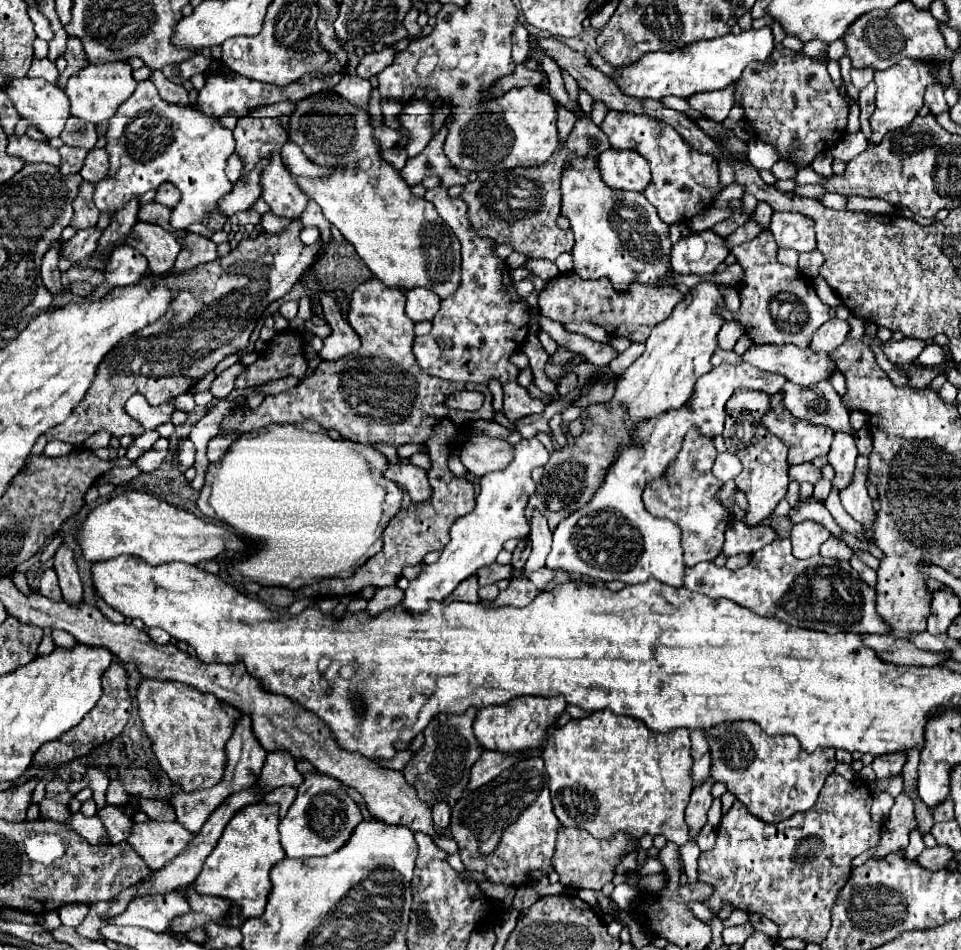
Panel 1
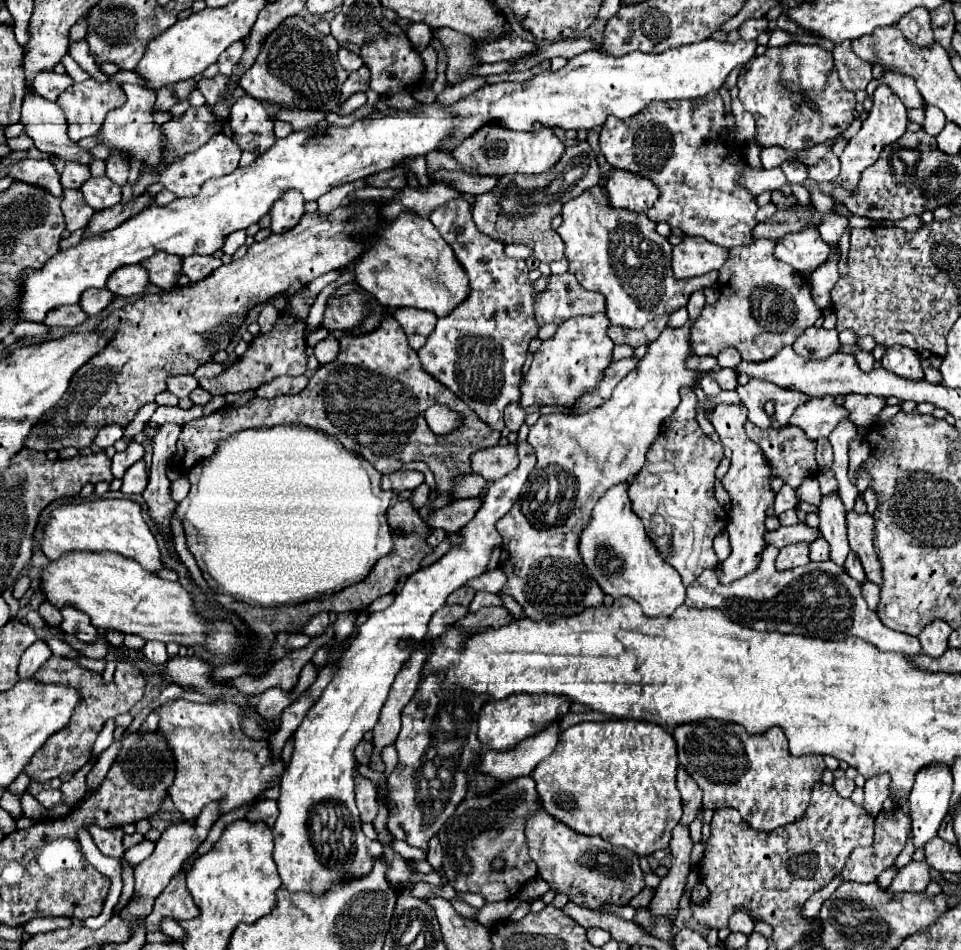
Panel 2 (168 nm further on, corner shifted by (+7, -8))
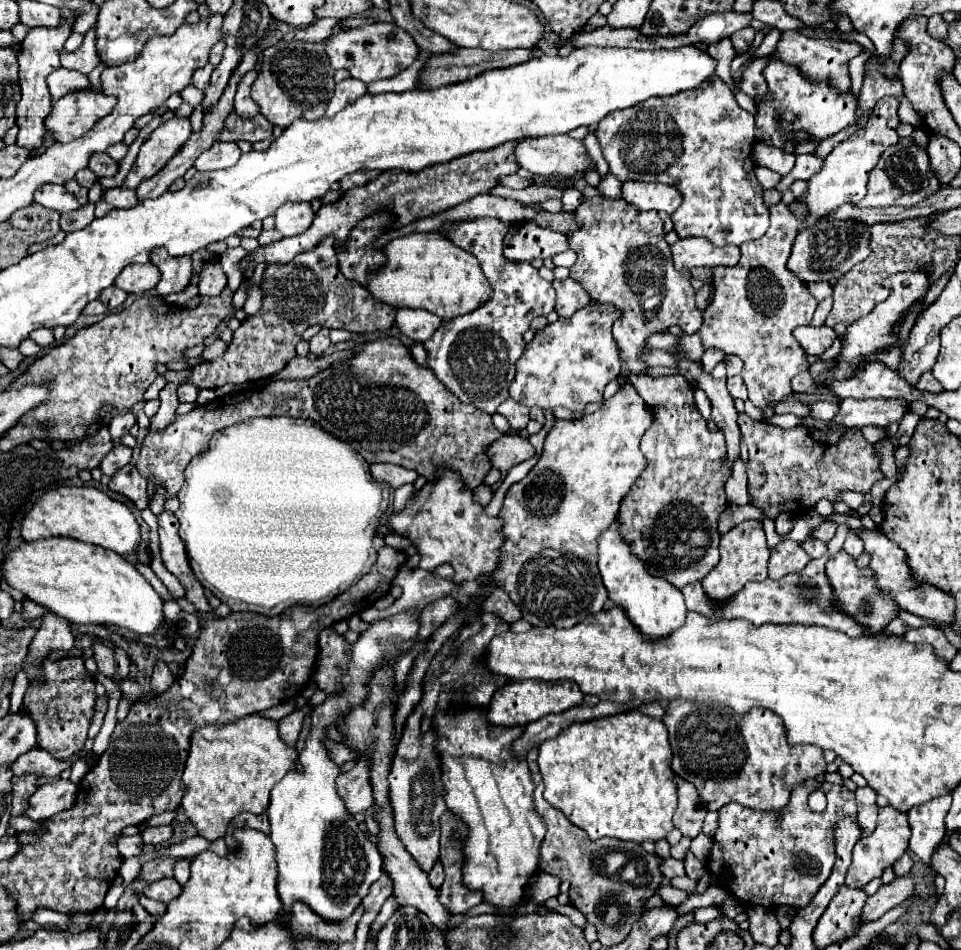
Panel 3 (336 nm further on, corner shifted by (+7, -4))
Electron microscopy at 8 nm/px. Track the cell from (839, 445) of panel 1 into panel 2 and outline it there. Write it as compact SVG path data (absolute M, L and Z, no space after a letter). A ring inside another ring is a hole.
M838 494L824 496L818 516L820 516L822 538L830 546L830 560L842 566L850 552L850 546L846 538L846 512L844 504L840 504L840 496Z

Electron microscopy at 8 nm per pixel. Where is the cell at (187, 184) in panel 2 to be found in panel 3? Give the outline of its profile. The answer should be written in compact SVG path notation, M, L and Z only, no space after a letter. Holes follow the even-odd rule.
M216 140L216 144L212 144L208 150L204 150L196 158L194 168L196 170L224 170L224 168L230 168L232 164L236 164L240 154L242 152L236 146L236 142Z

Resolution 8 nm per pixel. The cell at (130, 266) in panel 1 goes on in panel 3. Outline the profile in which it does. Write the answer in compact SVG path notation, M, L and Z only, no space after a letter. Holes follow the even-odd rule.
M142 264L142 266L128 266L120 276L116 278L116 286L124 292L142 294L150 288L154 288L160 280L160 270L154 264Z

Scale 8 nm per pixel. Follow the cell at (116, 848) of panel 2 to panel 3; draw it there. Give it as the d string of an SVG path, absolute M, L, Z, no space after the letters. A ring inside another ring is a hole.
M120 834L116 838L116 848L122 854L122 858L138 856L138 854L142 854L142 838L140 838L140 834L136 834L136 836L124 836L124 834Z

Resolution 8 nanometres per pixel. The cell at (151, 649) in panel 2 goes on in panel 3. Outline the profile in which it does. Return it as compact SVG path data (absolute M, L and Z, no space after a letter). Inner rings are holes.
M156 660L154 674L152 674L152 690L160 694L160 692L164 692L172 682L174 682L174 676L172 676L168 664L166 664L164 660Z

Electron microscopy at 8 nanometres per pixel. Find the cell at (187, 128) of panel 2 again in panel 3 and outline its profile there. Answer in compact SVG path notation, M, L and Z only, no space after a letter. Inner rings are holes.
M172 116L170 120L164 120L140 146L136 164L128 172L122 186L128 190L136 190L142 180L148 180L156 172L160 172L168 164L168 160L172 160L172 156L184 146L190 132L190 118Z

